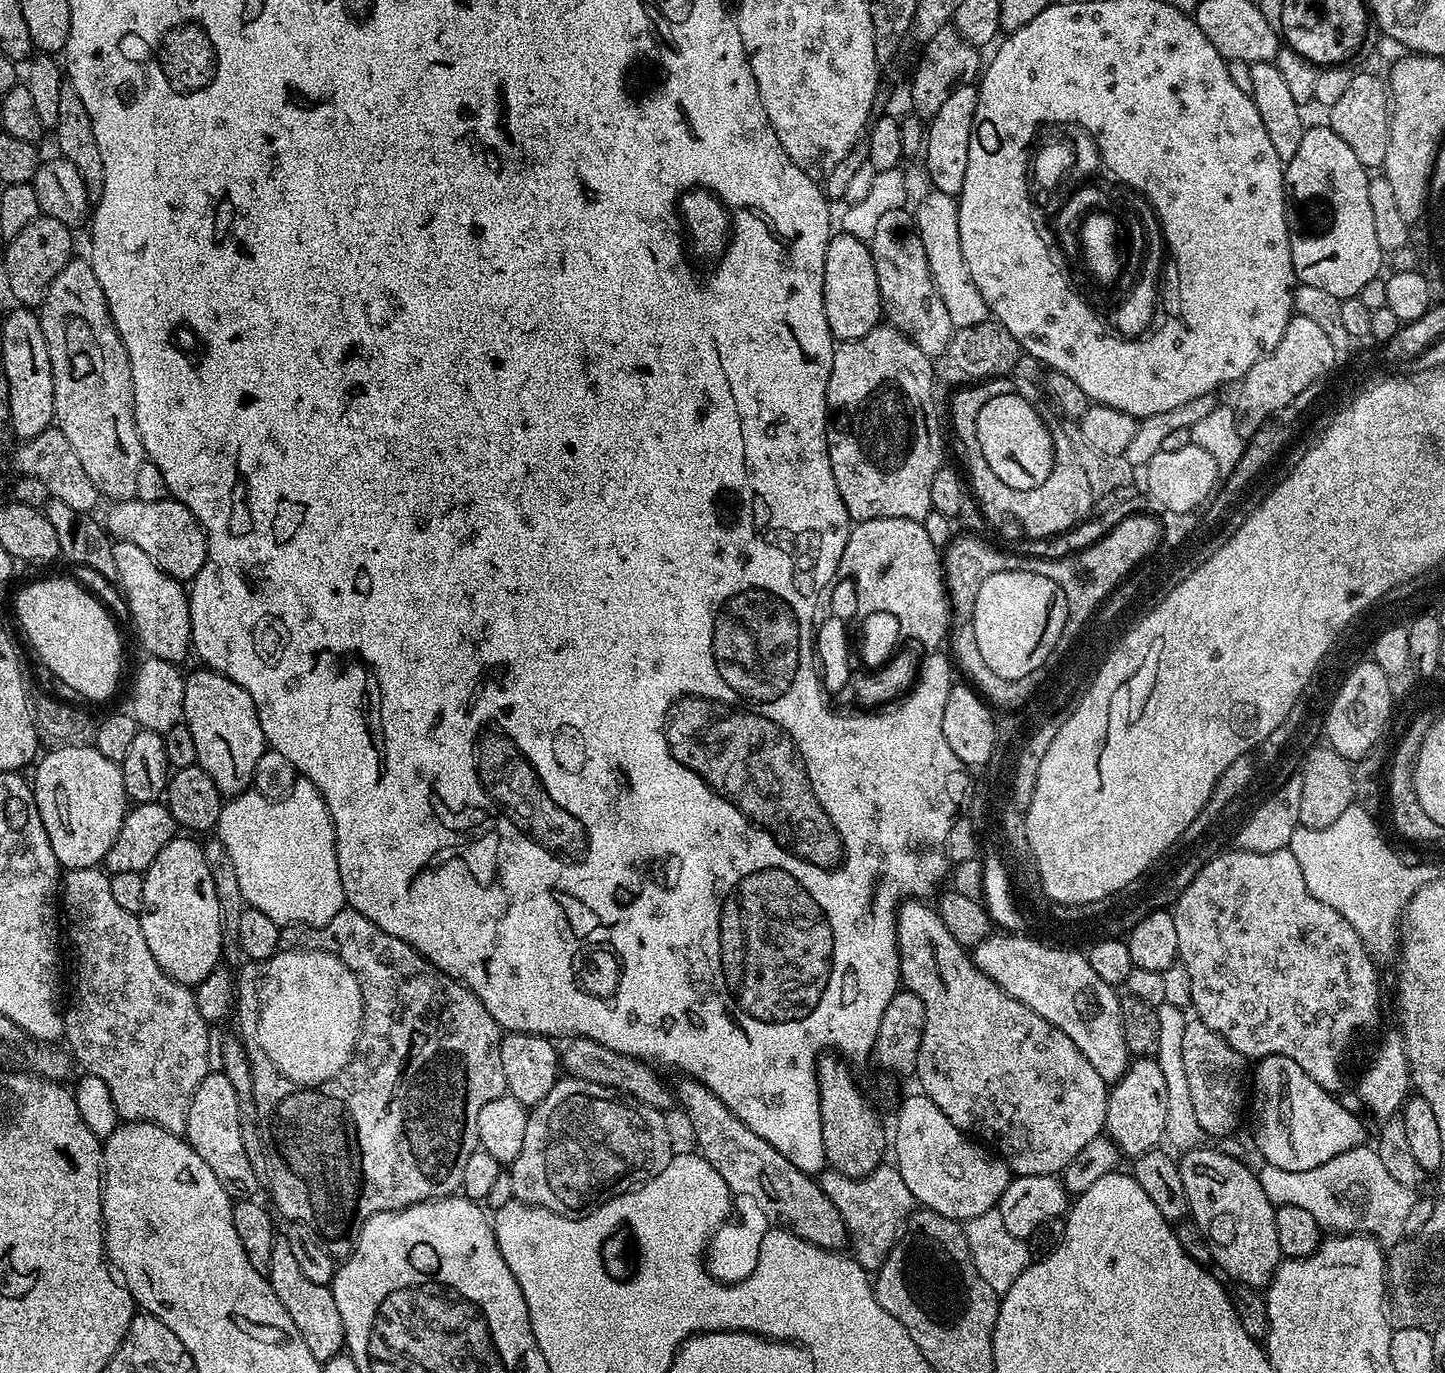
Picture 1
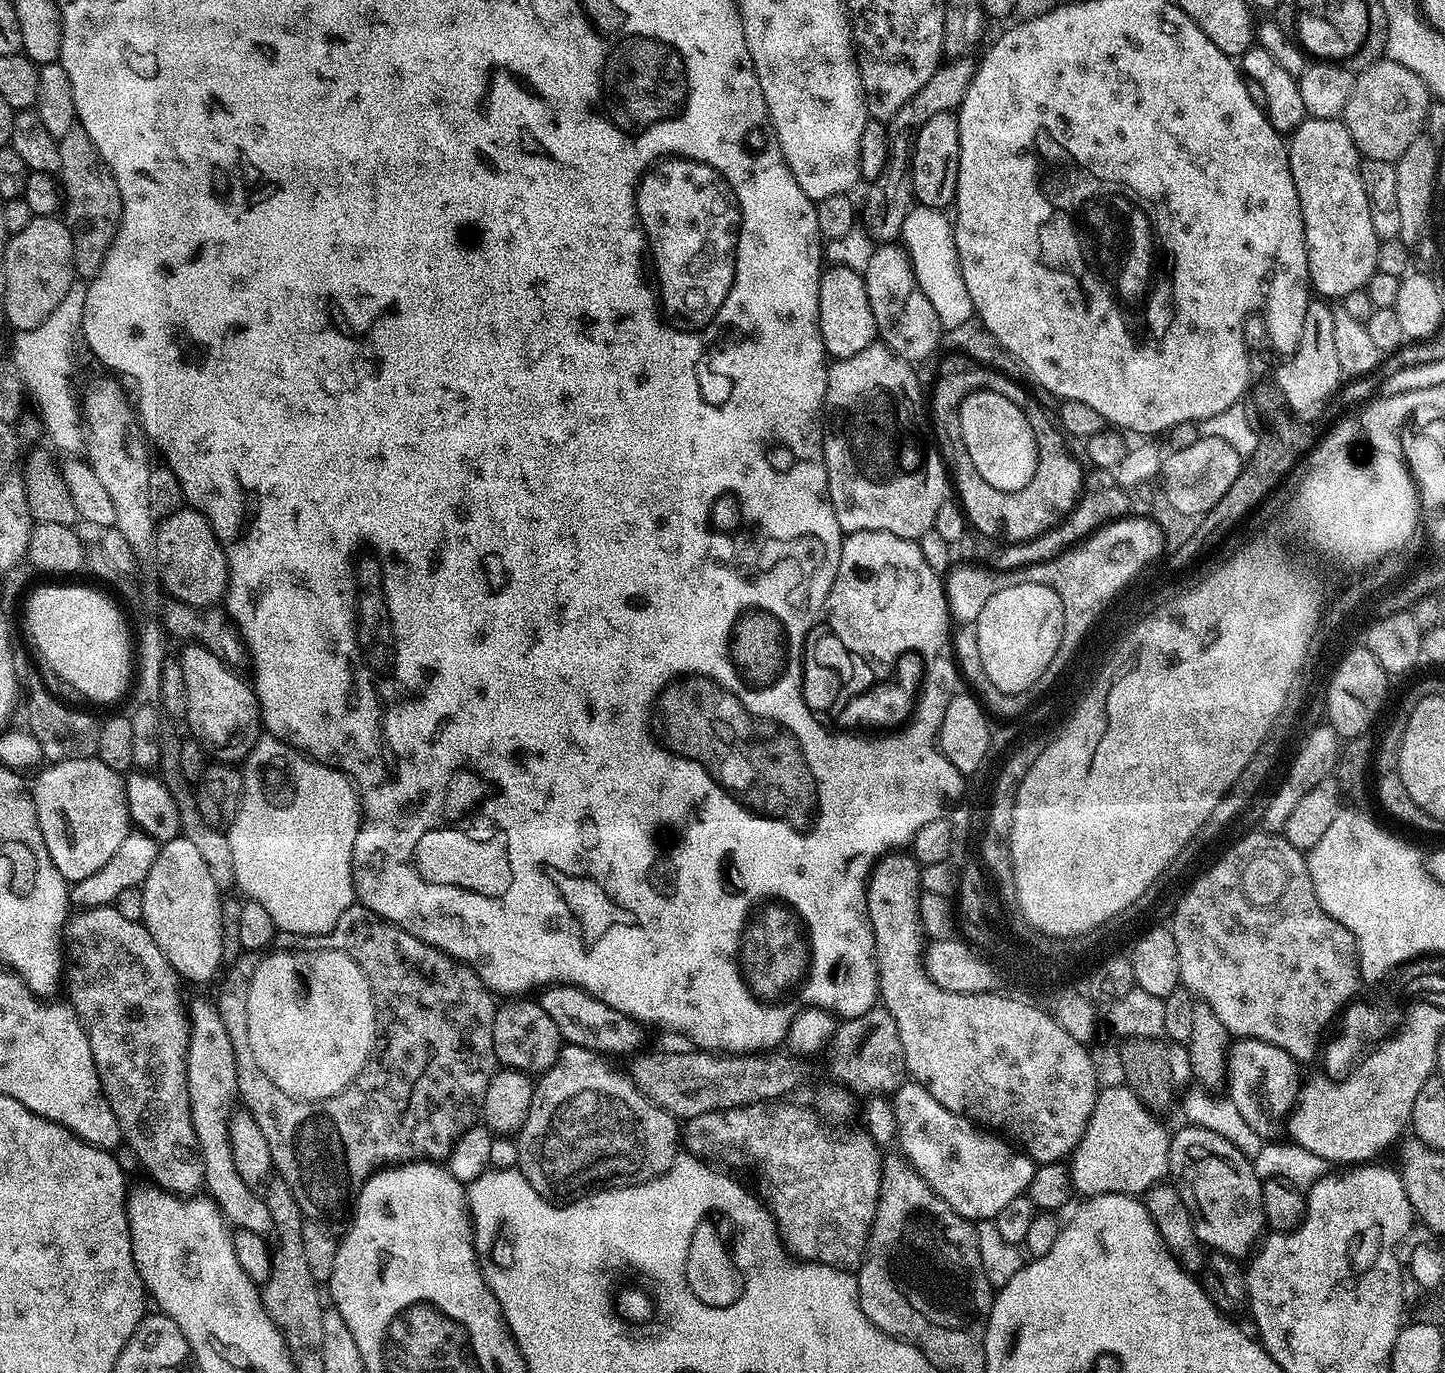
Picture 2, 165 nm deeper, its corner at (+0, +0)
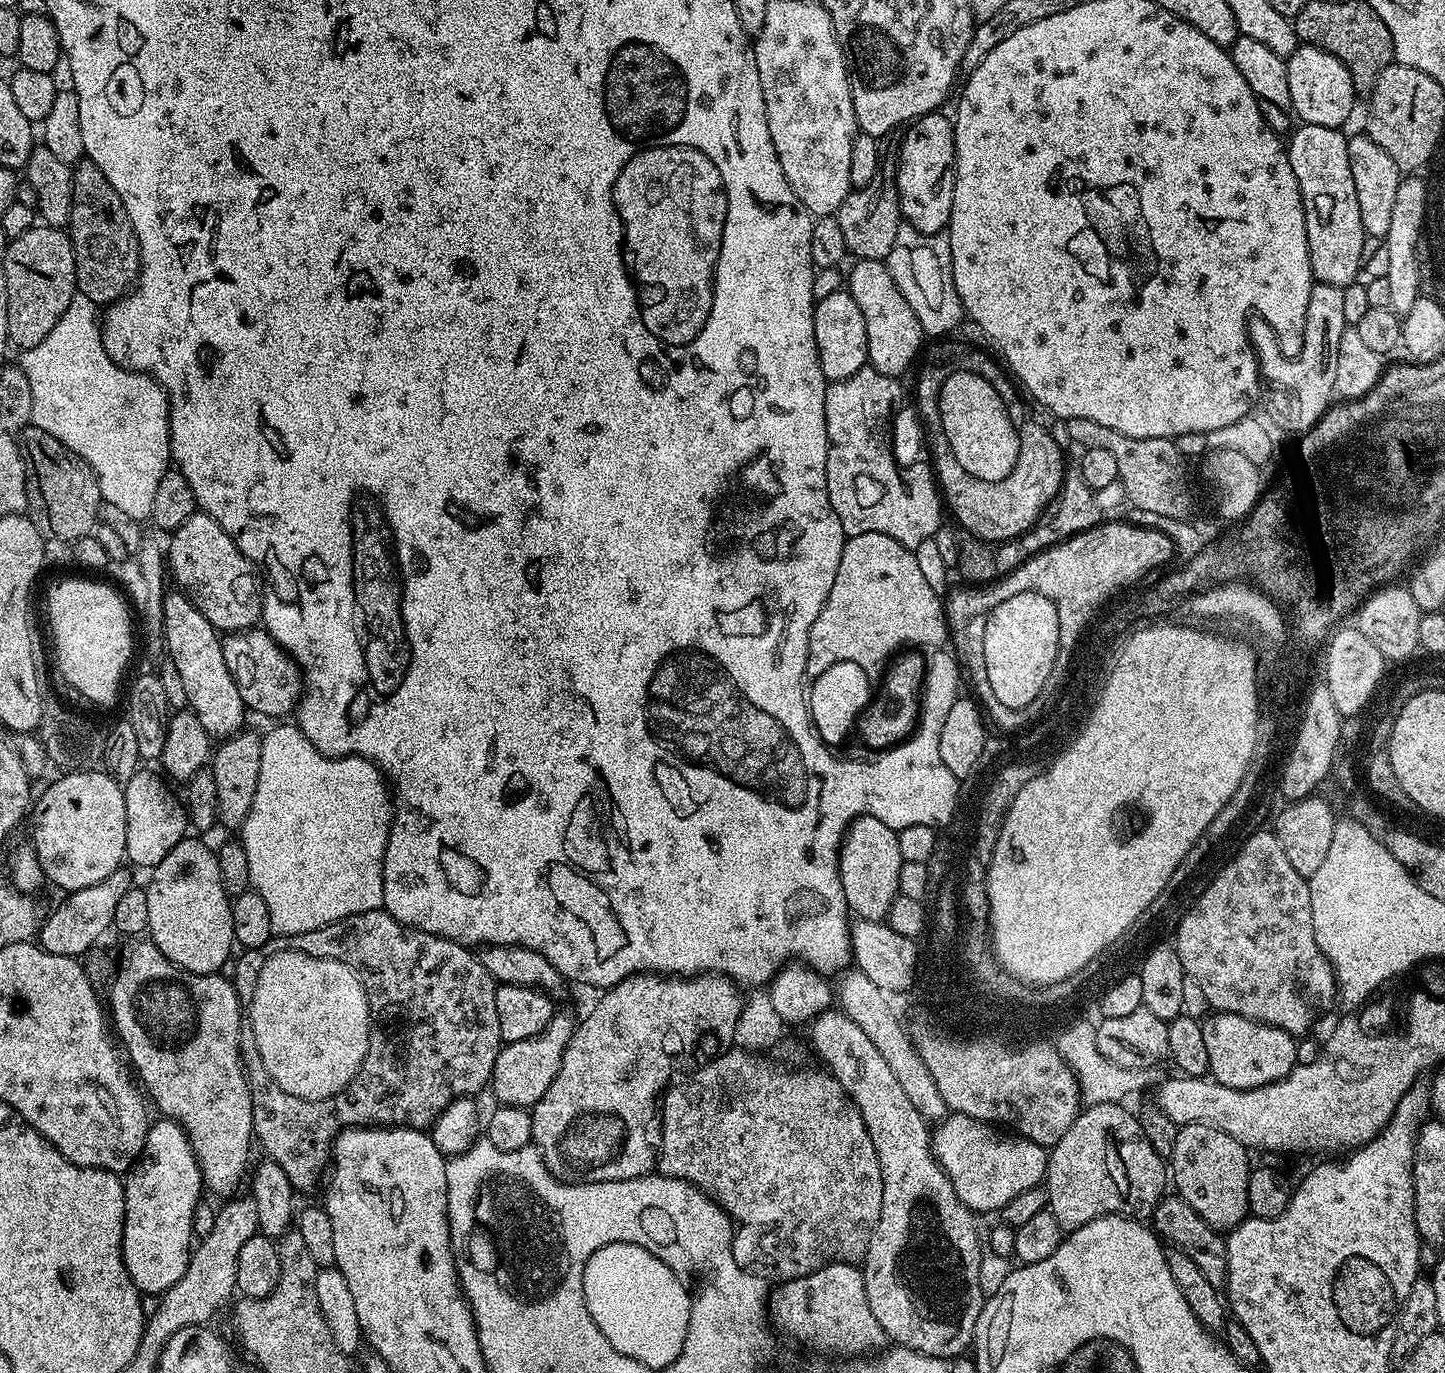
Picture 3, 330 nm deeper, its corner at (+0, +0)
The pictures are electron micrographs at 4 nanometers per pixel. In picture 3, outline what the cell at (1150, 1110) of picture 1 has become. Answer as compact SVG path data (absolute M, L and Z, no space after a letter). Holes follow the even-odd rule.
M1123 1103L1087 1105L1072 1123L1070 1130L1066 1130L1066 1134L1056 1144L1054 1155L1048 1161L1046 1187L1048 1208L1054 1218L1058 1218L1061 1229L1081 1228L1099 1216L1148 1218L1155 1213L1156 1205L1164 1199L1164 1187L1170 1184L1165 1157L1156 1153L1154 1146L1150 1146L1139 1119L1133 1113L1131 1116L1124 1107Z

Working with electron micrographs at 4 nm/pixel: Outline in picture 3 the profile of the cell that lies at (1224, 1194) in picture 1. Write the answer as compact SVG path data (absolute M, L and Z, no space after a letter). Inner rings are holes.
M1185 1124L1177 1131L1170 1157L1170 1180L1175 1191L1211 1228L1224 1234L1249 1215L1248 1164L1249 1149L1242 1147L1230 1134L1205 1124Z

